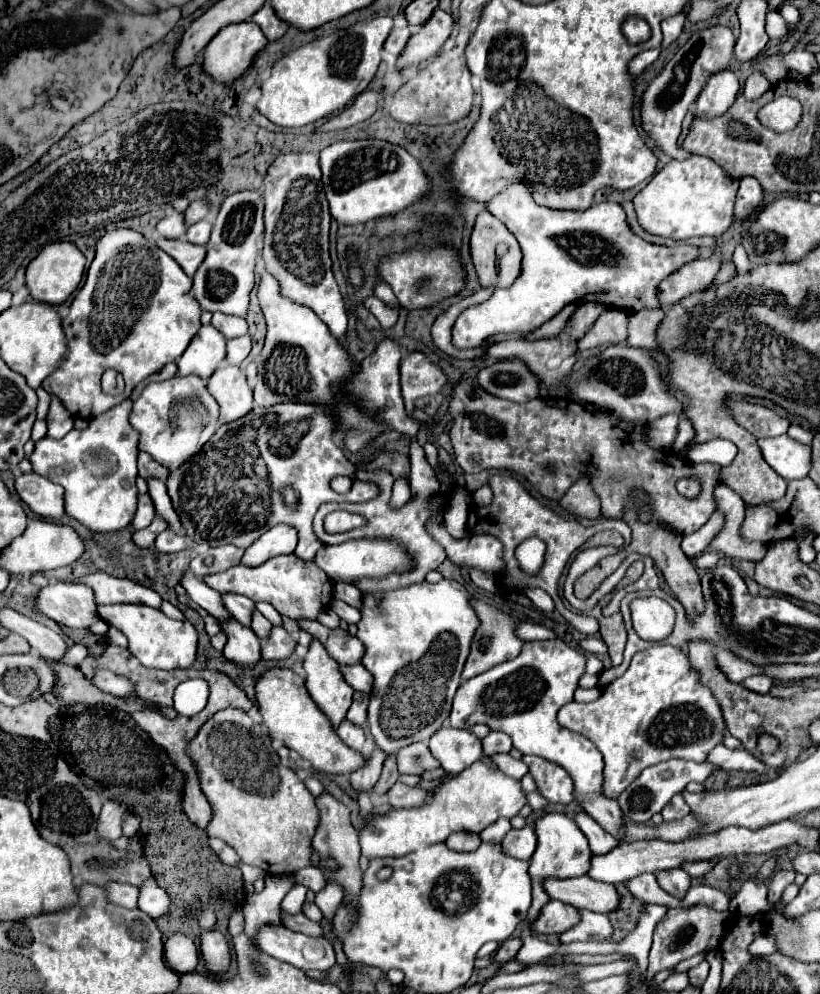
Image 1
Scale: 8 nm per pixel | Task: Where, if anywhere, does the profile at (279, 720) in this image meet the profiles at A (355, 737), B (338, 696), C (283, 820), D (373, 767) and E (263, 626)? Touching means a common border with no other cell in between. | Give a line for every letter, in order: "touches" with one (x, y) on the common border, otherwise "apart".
A: touches (346, 743)
B: touches (316, 703)
C: touches (267, 731)
D: touches (361, 767)
E: apart

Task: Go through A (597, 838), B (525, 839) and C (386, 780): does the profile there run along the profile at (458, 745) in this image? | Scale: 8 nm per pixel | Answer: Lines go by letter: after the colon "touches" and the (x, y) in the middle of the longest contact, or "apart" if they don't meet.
A: apart
B: apart
C: apart

